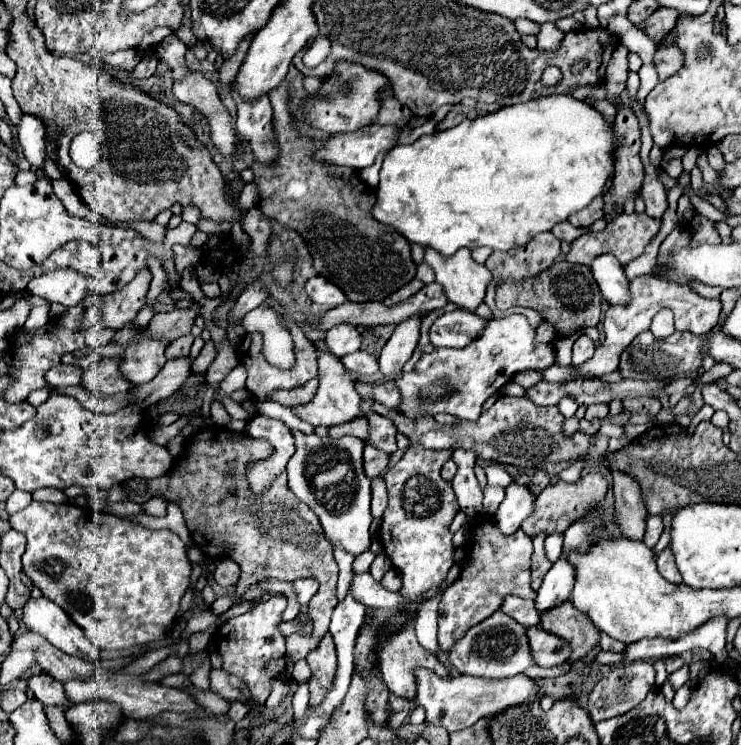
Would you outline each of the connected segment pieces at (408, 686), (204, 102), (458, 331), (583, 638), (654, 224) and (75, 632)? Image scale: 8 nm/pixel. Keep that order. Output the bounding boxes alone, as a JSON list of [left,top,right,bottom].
[[378,627,450,701],[174,71,234,155],[428,309,486,349],[540,601,600,663],[564,213,660,265],[24,597,100,663]]

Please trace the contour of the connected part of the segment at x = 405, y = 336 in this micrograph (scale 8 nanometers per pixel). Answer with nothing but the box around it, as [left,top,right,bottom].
[380,315,422,377]

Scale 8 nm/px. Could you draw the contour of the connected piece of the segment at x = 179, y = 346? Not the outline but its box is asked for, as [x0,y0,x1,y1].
[166,335,194,359]

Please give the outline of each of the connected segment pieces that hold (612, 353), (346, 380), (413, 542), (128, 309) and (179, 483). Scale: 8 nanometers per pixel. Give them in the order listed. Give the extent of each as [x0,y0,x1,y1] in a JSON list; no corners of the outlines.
[[576,275,722,377],[294,351,364,427],[380,445,460,599],[98,269,152,329],[120,427,338,663]]

